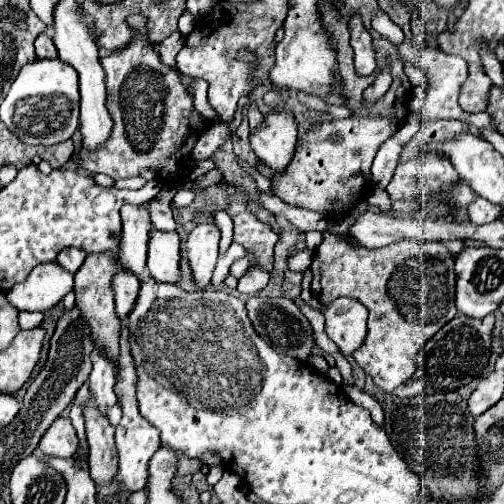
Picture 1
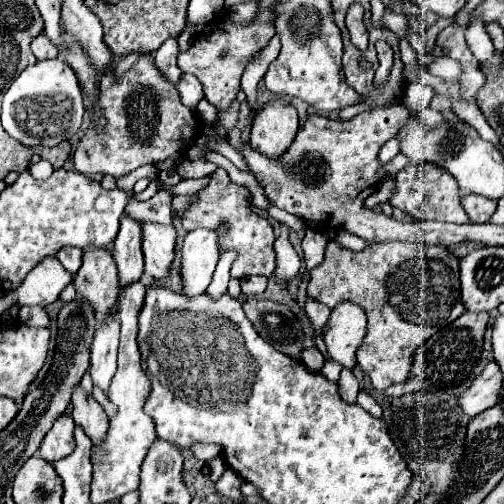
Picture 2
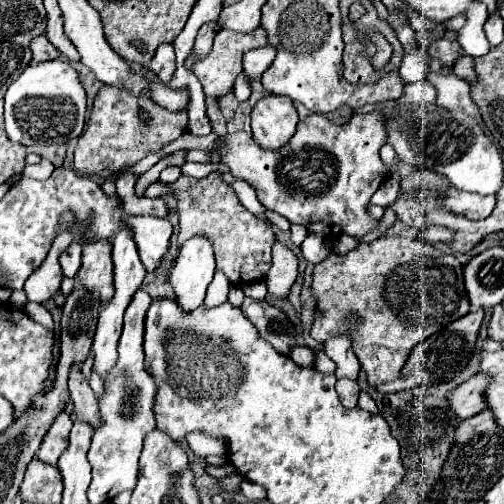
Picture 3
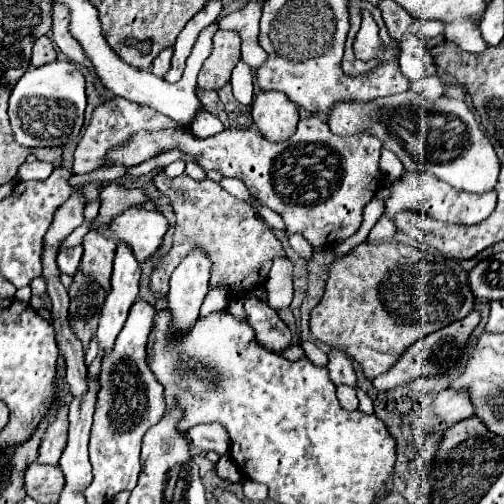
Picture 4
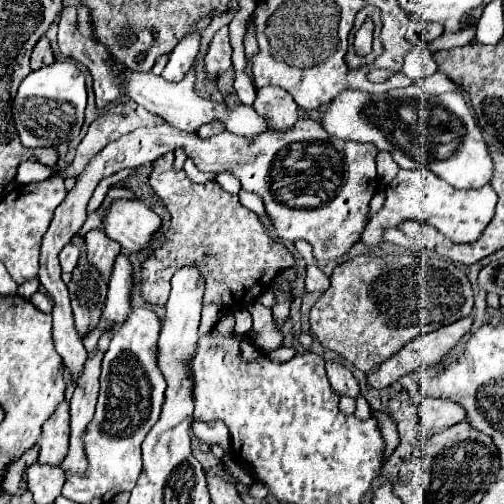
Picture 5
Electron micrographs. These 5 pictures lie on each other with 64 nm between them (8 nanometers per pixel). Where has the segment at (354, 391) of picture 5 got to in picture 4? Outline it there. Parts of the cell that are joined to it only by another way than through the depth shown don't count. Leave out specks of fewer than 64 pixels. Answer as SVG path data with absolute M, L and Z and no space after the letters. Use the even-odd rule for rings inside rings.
M332 348L328 354L330 362L328 362L328 370L330 370L330 378L334 384L356 384L356 368L354 368L354 360L342 350L342 348Z

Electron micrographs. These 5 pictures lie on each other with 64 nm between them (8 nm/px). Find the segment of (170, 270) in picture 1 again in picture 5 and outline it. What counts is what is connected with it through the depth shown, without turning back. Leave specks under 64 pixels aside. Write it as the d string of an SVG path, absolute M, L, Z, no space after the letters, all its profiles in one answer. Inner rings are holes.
M114 200L104 222L104 232L116 240L124 252L132 254L148 248L160 226L162 218L144 206L144 202Z

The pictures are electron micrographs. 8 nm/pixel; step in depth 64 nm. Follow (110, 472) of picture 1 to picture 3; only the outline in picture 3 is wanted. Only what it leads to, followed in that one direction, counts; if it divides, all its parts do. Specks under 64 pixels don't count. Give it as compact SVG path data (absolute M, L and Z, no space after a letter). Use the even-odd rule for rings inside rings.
M72 366L72 370L70 370L68 388L70 388L70 398L74 402L76 420L86 420L86 424L90 424L96 430L100 424L100 406L98 406L98 400L96 400L92 388L88 386L80 368L76 368L76 366Z

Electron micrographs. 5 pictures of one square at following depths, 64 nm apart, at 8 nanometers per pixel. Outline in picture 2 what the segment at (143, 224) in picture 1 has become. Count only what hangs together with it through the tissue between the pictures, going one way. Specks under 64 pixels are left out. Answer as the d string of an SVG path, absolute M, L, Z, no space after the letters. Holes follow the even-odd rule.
M124 214L120 220L120 232L114 240L114 260L118 266L120 286L126 286L138 280L144 272L144 252L140 248L142 222Z

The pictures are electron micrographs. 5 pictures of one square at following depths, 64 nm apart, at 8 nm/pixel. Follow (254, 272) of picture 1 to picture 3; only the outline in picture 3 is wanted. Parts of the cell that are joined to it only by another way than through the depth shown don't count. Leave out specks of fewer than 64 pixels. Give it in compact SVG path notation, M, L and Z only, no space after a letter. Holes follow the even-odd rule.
M256 280L256 284L244 284L244 286L242 286L242 292L244 292L246 296L250 296L250 298L260 300L260 298L266 296L266 282L264 282L264 280Z

